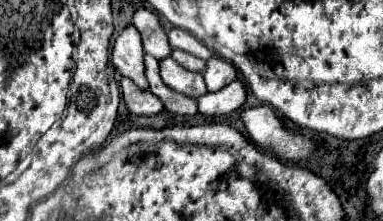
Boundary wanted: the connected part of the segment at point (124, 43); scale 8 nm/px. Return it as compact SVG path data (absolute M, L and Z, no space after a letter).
M133 25L125 27L119 33L119 37L115 39L115 43L113 43L113 57L111 57L111 61L113 61L115 69L123 77L133 79L141 89L147 89L149 83L147 83L147 77L145 77L143 57L145 57L145 51L141 47L139 31Z

